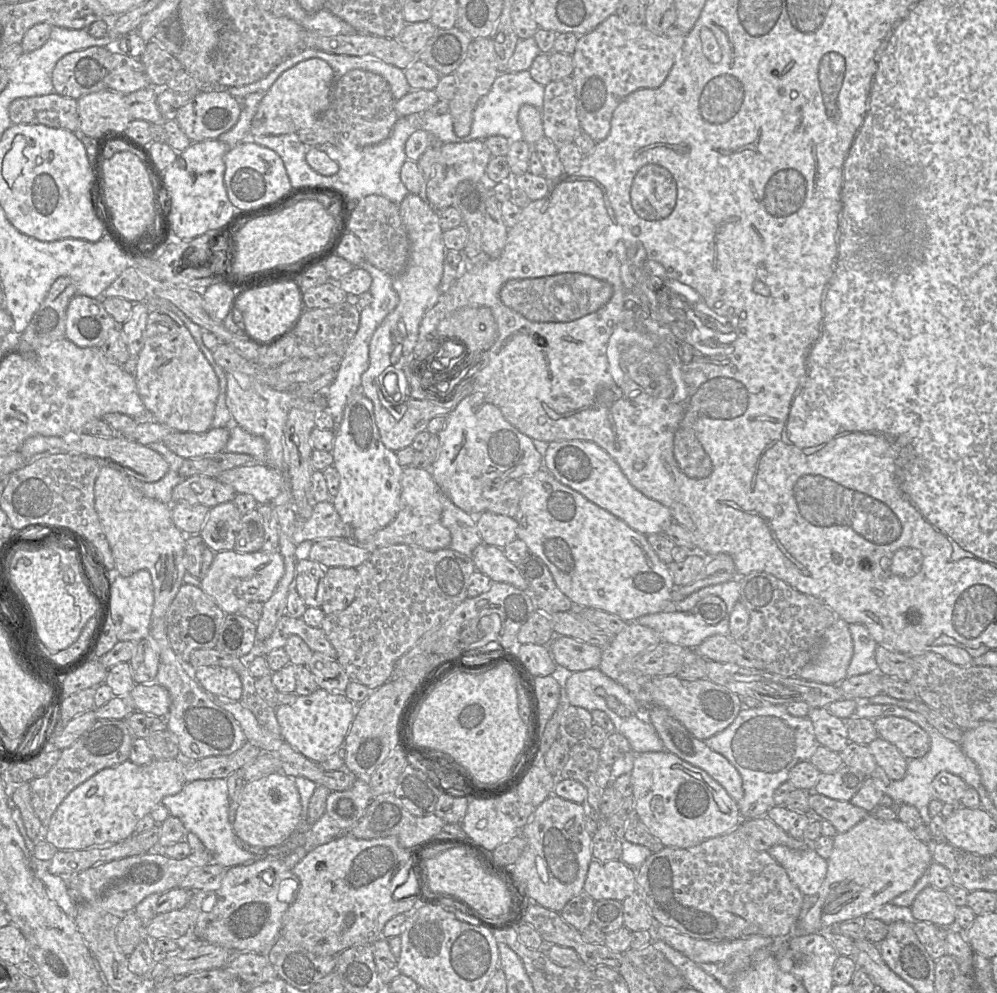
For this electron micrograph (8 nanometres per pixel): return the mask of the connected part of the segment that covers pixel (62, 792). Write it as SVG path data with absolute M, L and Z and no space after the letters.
M97 719L70 747L62 750L59 760L46 775L29 782L32 807L42 825L48 826L57 807L72 790L102 769L128 760L133 739L125 720Z

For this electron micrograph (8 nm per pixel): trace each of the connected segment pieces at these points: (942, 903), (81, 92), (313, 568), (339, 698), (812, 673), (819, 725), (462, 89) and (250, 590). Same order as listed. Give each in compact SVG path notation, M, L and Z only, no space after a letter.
M932 885L918 893L910 906L916 921L935 924L942 928L955 928L957 906L945 890Z
M92 46L63 56L53 69L54 92L66 98L79 99L107 89L111 54L106 46Z
M310 559L298 560L294 586L307 607L321 608L325 593L326 569Z
M318 689L308 696L296 696L293 703L277 707L275 713L282 738L306 758L320 763L343 746L356 705L343 692Z
M841 618L826 629L815 657L797 672L797 677L822 684L838 685L847 678L853 655L848 623Z
M826 707L811 709L807 717L812 723L818 745L837 753L848 745L845 720L832 715Z
M490 37L475 38L468 46L466 56L454 73L457 80L457 89L449 101L449 112L453 118L454 132L459 137L469 135L473 122L473 112L478 101L485 96L499 75L494 44Z
M235 550L216 552L200 588L225 614L236 614L250 602L266 602L285 572L282 555L276 552L238 553Z

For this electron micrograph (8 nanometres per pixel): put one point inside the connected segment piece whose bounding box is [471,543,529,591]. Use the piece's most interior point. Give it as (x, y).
(491, 561)

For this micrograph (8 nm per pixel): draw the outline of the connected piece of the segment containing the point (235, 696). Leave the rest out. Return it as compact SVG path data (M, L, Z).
M221 666L199 667L191 670L193 677L209 695L239 701L242 682L232 668Z

